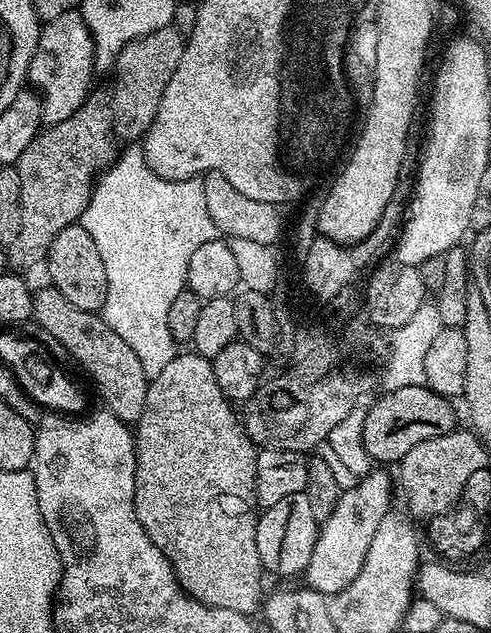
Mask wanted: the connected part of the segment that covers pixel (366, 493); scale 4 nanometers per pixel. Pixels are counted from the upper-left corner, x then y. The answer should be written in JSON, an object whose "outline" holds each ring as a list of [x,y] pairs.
{"outline":[[[372,470],[366,476],[356,479],[352,488],[342,489],[339,501],[336,502],[327,519],[319,525],[319,537],[313,546],[313,558],[309,558],[309,566],[305,573],[306,587],[317,590],[330,598],[349,585],[349,582],[353,582],[353,578],[357,577],[365,563],[365,556],[369,551],[369,546],[372,545],[373,534],[376,533],[381,518],[384,518],[392,508],[391,480],[385,473],[378,472],[378,470]]]}

